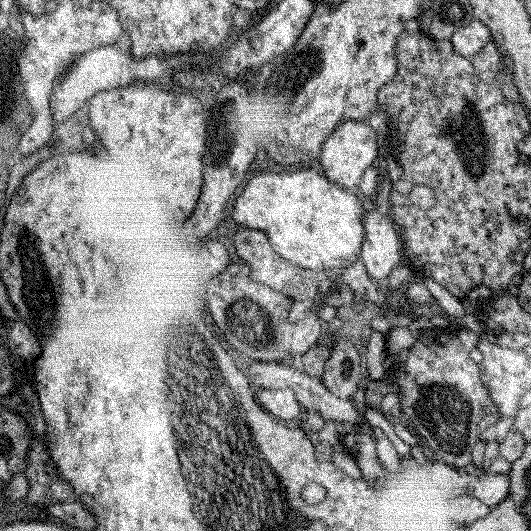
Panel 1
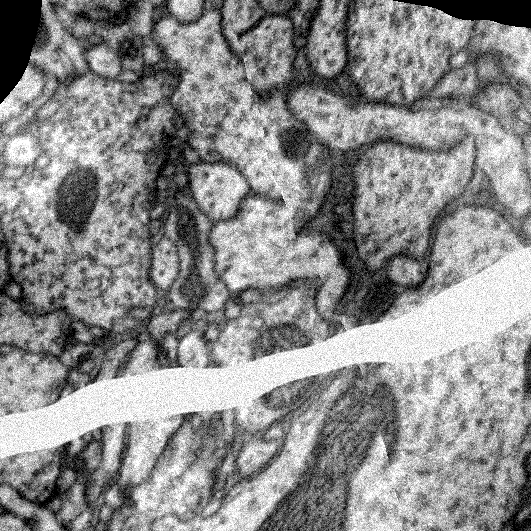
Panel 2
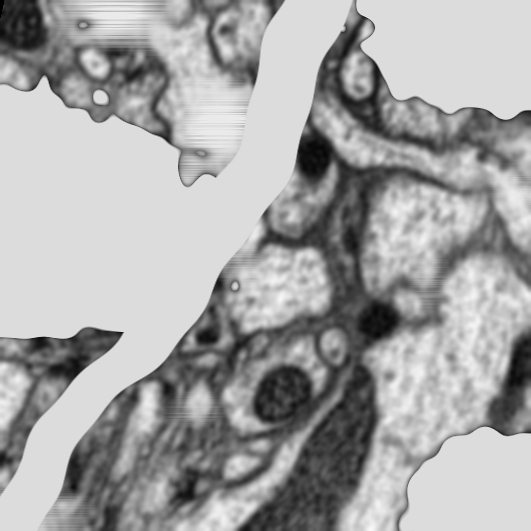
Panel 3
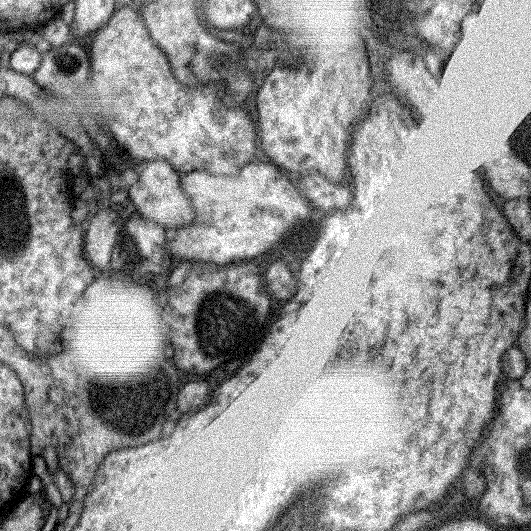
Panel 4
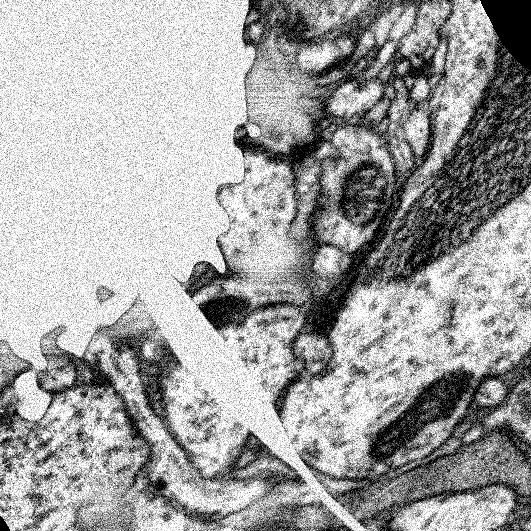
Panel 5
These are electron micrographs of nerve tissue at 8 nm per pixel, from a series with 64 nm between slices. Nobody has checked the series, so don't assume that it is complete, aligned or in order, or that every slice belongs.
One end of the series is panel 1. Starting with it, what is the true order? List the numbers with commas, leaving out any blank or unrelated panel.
1, 5, 3, 2, 4

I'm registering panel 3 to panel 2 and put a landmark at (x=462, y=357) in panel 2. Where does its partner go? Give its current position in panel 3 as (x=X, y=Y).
(x=448, y=341)

